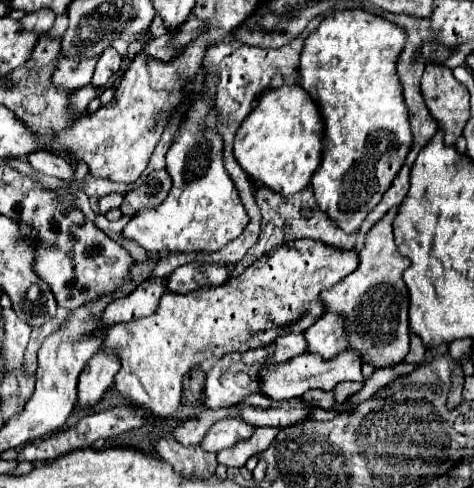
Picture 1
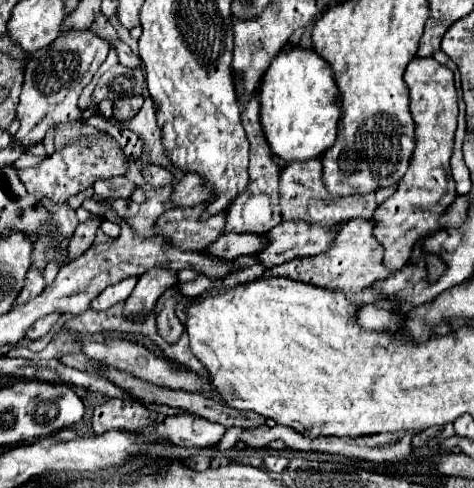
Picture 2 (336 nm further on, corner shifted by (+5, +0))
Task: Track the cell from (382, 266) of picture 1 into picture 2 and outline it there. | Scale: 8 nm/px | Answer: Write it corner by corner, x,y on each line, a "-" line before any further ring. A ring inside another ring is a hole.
415,57
407,65
405,83
411,93
417,147
397,191
383,201
373,215
373,235
385,249
383,265
389,273
401,271
403,265
407,265
415,241
431,235
439,227
443,211
457,199
455,179
449,167
453,135
457,129
457,91
453,85
453,73
445,65
439,65
433,57

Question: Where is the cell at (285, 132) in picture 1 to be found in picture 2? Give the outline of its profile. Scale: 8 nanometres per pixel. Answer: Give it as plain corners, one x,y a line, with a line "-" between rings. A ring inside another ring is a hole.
283,49
267,69
261,91
261,127
271,153
281,163
301,163
317,159
335,143
337,121
341,115
339,91
329,65
307,49

